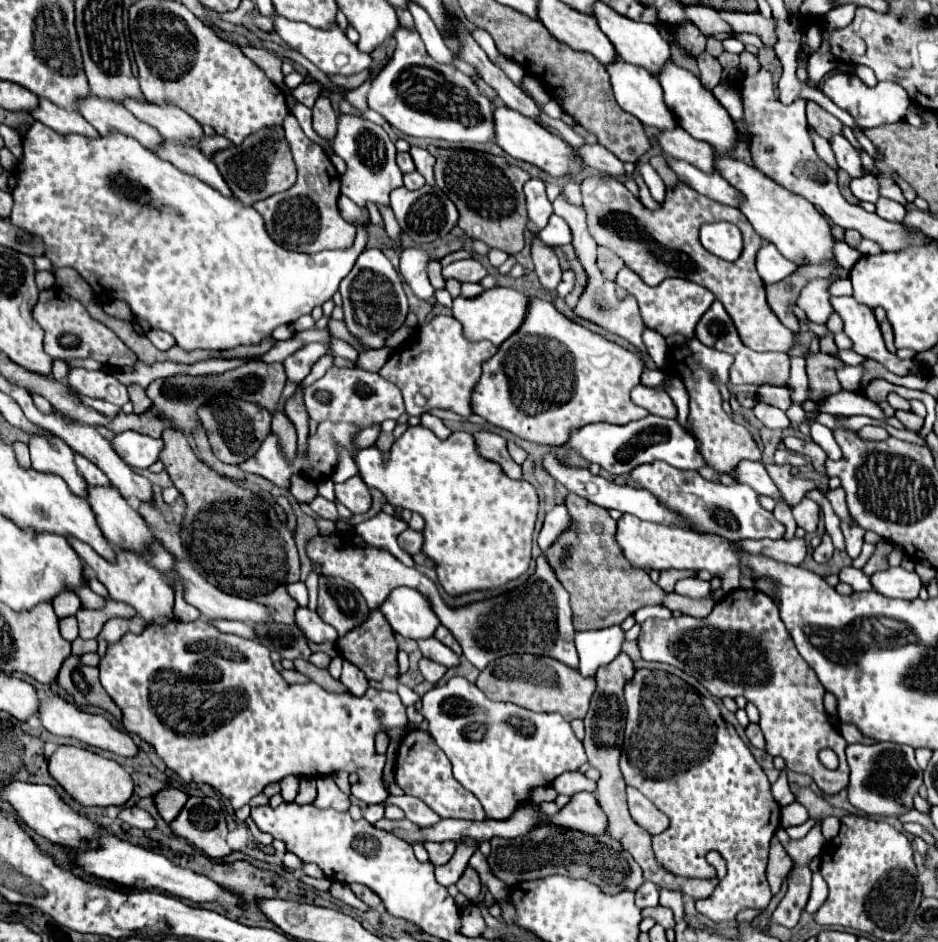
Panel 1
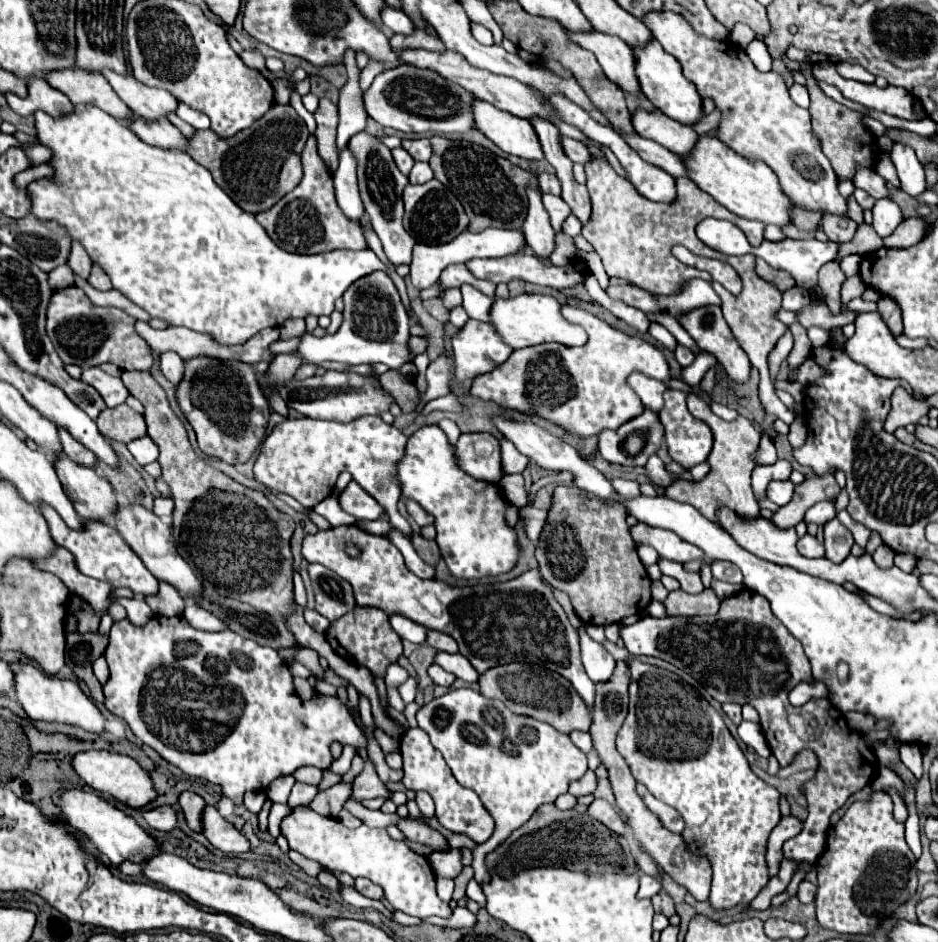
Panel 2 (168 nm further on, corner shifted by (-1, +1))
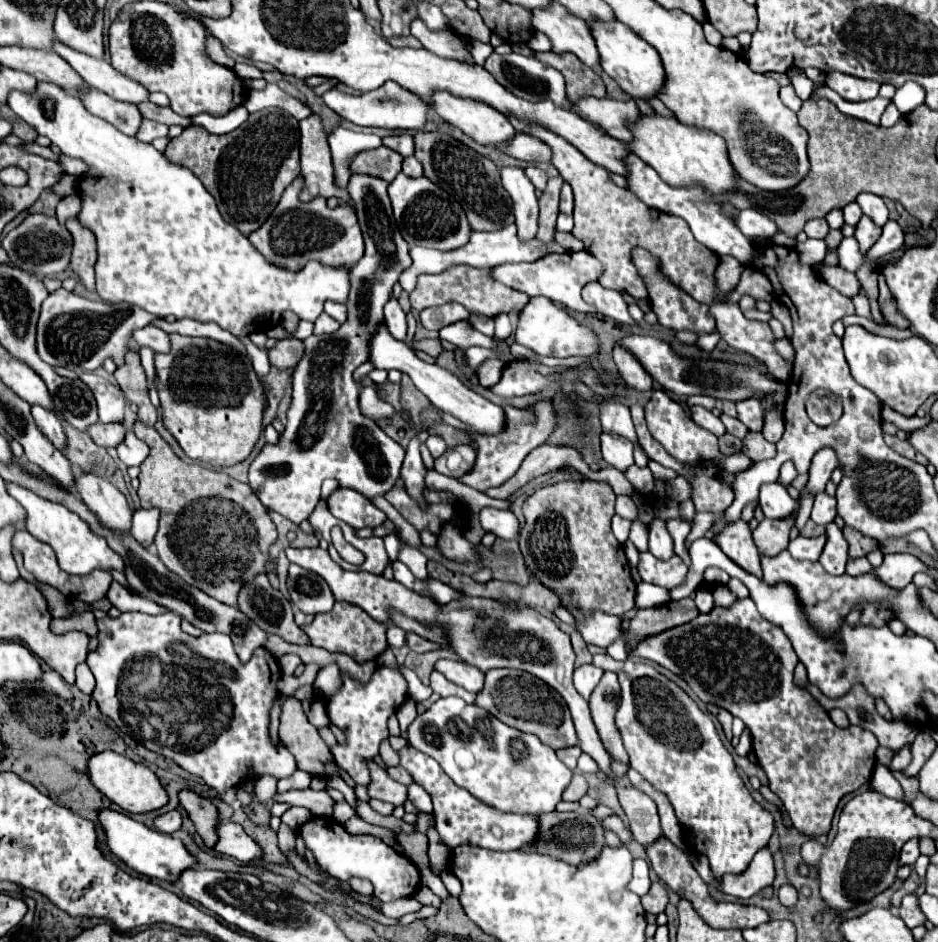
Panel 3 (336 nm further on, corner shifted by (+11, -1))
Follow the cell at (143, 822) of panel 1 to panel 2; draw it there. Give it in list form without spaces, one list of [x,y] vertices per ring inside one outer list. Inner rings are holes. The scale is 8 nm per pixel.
[[[159,806],[159,808],[147,810],[147,812],[143,812],[143,818],[151,828],[163,830],[163,832],[173,830],[177,824],[177,812],[171,806]]]

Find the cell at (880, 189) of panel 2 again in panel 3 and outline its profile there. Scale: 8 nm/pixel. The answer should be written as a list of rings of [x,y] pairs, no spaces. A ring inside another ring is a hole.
[[[863,192],[861,196],[857,196],[857,204],[861,206],[863,214],[869,216],[879,228],[883,228],[889,220],[889,210],[885,206],[885,202],[879,198],[879,196],[873,196],[873,194],[867,194]]]

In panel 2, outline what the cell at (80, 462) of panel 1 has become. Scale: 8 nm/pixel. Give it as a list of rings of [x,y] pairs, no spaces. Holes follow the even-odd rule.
[[[59,430],[59,434],[61,434],[63,450],[65,450],[65,454],[67,454],[73,462],[77,462],[77,464],[81,464],[81,466],[85,466],[85,468],[95,468],[97,458],[95,458],[93,452],[89,452],[83,444],[79,444],[77,440],[73,440],[73,438],[69,436],[69,432]]]

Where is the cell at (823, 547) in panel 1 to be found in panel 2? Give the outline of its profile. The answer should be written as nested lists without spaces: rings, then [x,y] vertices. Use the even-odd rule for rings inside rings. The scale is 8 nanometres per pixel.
[[[837,518],[825,524],[825,556],[829,560],[841,562],[841,558],[847,558],[853,544],[851,532]]]

